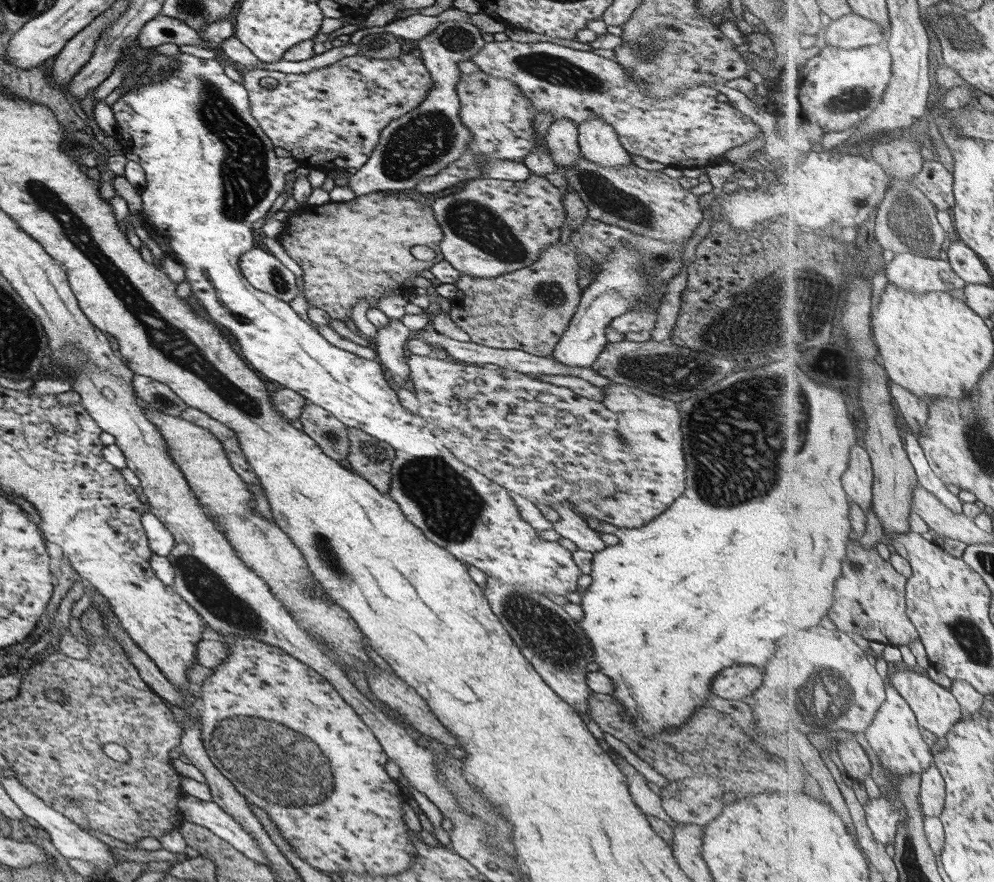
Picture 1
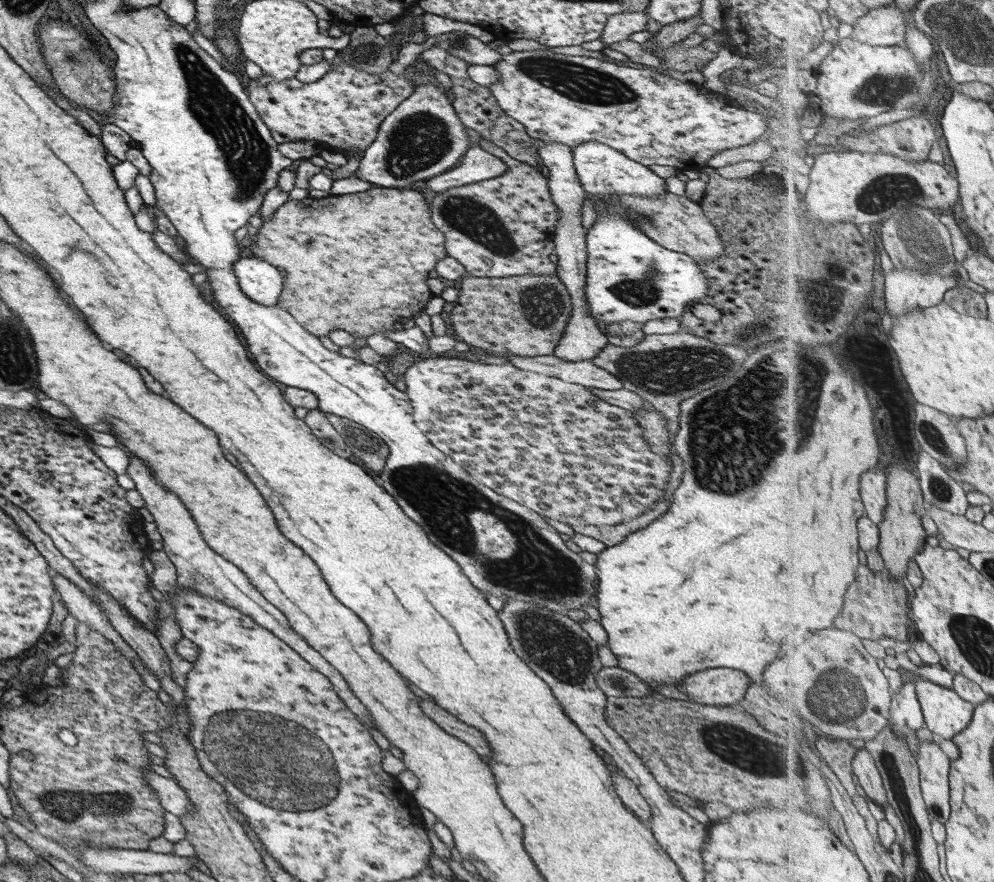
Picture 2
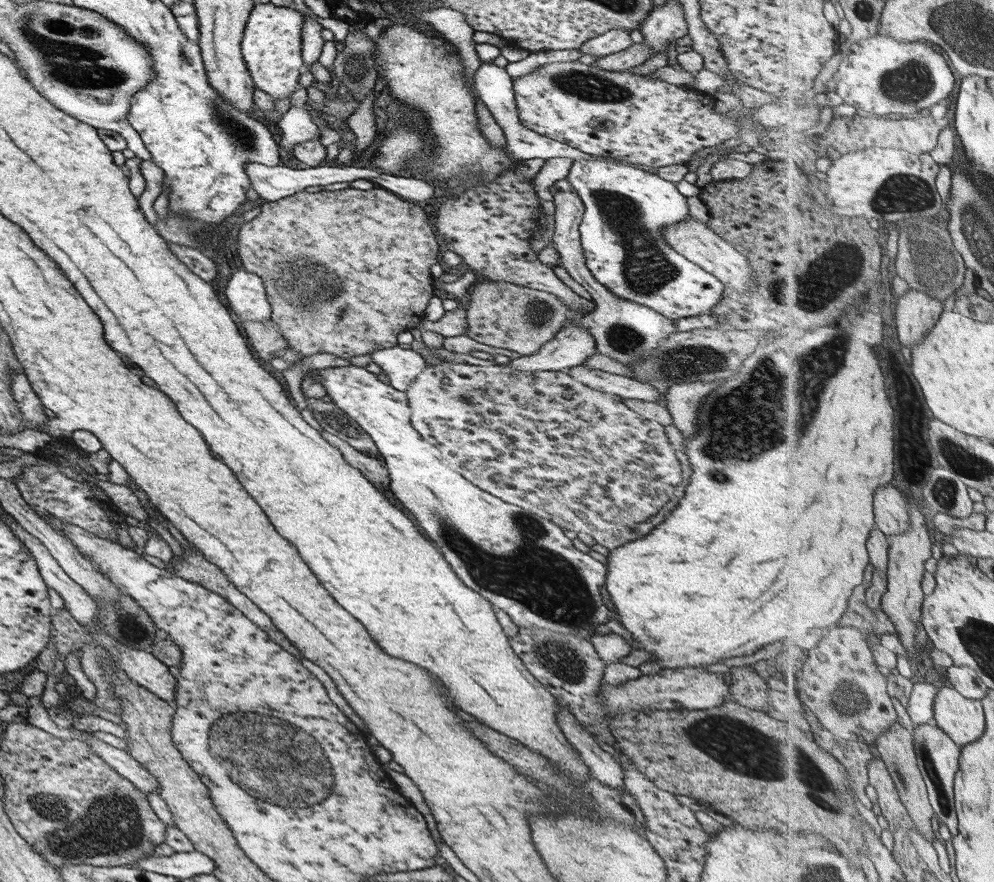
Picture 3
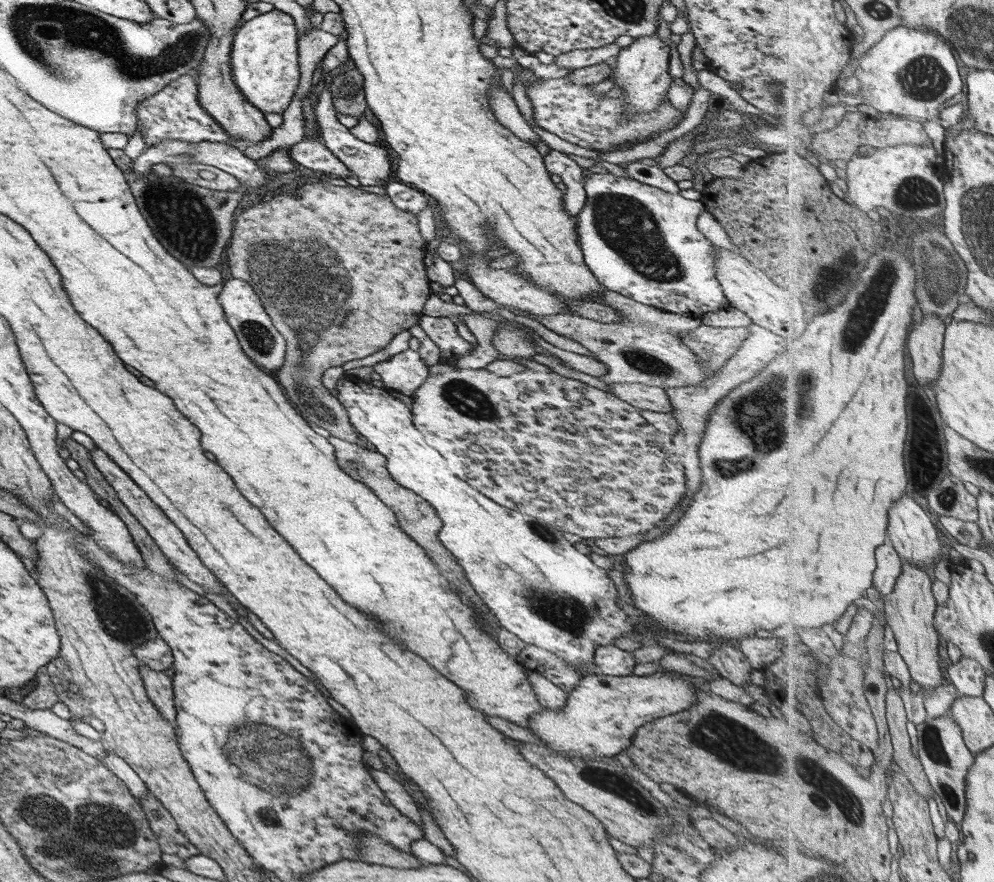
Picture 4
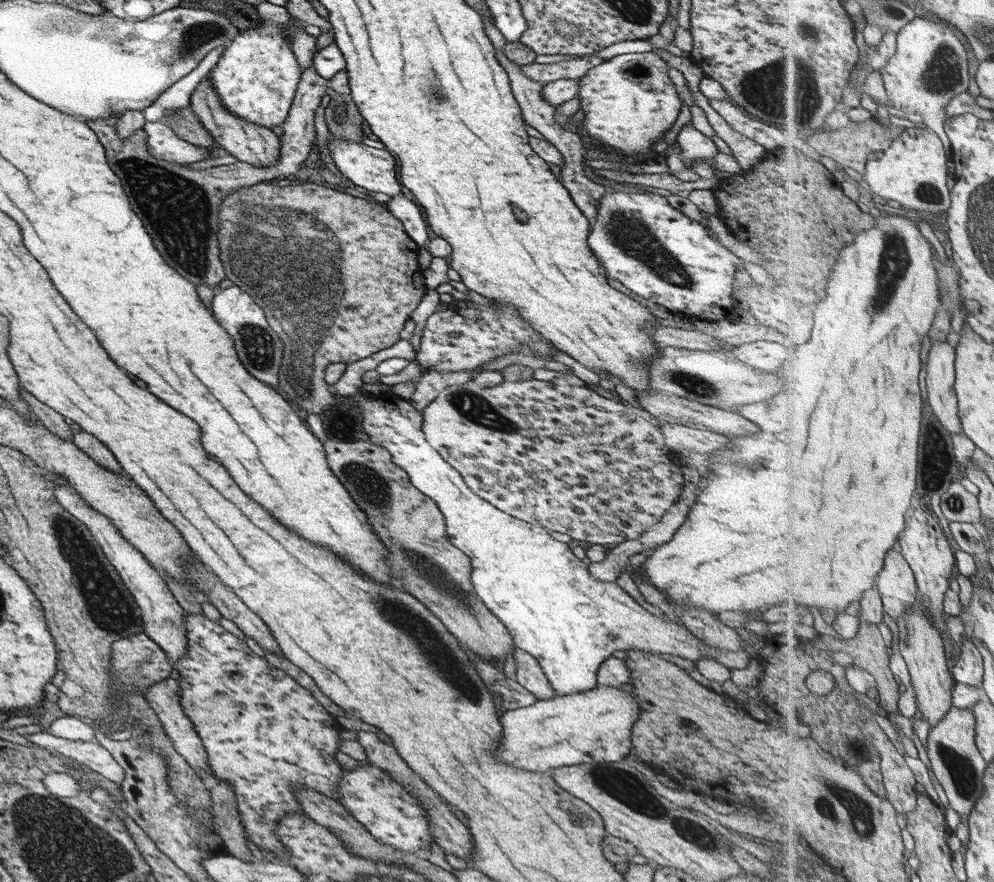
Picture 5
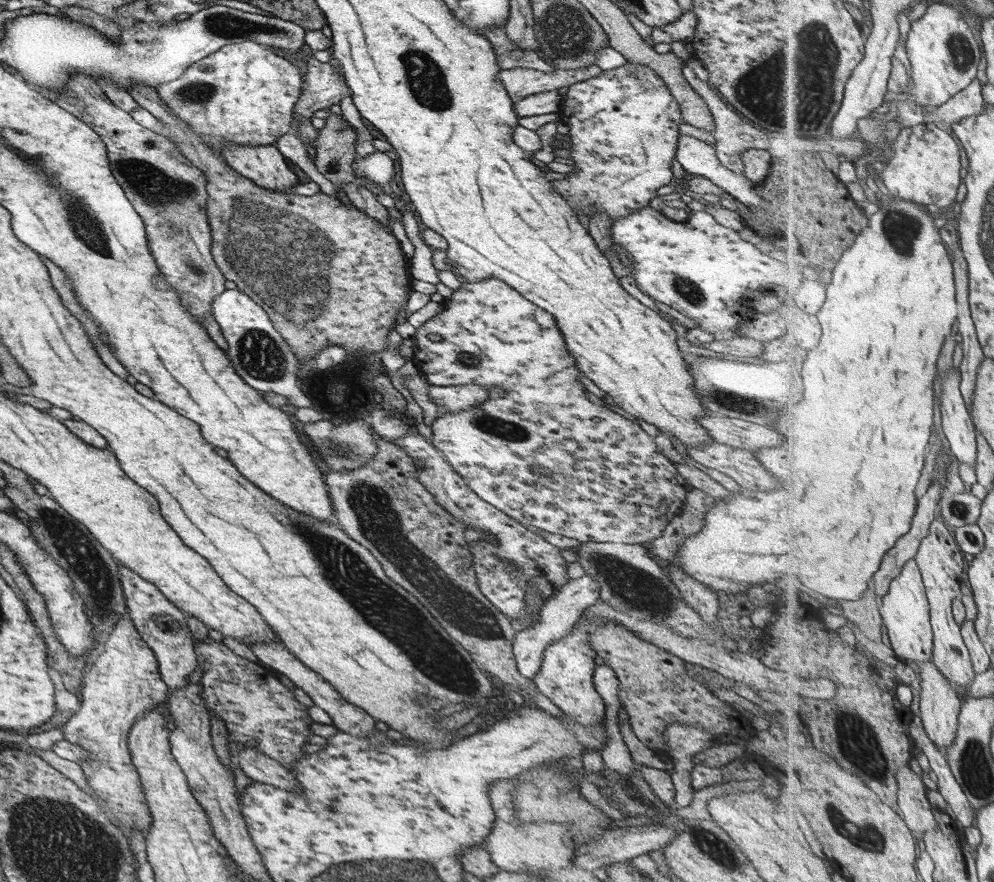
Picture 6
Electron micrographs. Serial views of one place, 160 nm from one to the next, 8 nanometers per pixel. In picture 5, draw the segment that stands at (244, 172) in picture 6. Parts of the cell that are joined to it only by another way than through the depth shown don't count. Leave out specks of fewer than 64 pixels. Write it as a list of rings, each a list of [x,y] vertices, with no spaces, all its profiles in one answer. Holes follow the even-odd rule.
[[[204,79],[197,84],[193,94],[191,94],[189,109],[196,115],[196,118],[208,130],[211,138],[216,144],[236,158],[239,162],[244,162],[249,166],[271,166],[276,164],[279,156],[280,142],[278,137],[269,128],[249,124],[246,120],[241,120],[231,114],[219,102],[217,93],[210,85],[210,80]]]

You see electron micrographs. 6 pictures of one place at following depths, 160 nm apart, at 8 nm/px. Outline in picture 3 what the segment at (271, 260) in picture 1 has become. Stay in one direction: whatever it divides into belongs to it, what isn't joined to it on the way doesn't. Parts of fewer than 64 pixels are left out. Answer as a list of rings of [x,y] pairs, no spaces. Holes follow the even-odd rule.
[[[239,269],[229,276],[223,292],[229,310],[239,318],[239,322],[270,320],[270,304],[257,275]]]

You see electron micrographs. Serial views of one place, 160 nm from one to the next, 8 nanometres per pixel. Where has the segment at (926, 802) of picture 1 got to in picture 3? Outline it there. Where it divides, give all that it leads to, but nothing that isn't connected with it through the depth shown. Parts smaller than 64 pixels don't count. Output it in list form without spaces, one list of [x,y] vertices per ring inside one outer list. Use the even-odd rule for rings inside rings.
[[[916,725],[913,734],[918,764],[929,789],[933,810],[936,810],[935,821],[937,822],[937,816],[939,816],[939,820],[950,829],[952,837],[957,837],[960,832],[958,814],[955,810],[955,781],[959,772],[962,747],[951,740],[947,732],[943,732],[937,725]]]

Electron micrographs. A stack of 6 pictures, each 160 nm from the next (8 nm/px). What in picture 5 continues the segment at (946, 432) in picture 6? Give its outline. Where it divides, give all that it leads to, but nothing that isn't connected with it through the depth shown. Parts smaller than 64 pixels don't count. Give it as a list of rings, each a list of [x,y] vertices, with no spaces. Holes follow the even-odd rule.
[[[939,341],[931,344],[929,354],[931,356],[927,358],[925,380],[931,406],[949,432],[965,434],[960,419],[957,389],[954,387],[957,376],[955,348],[946,341]]]

